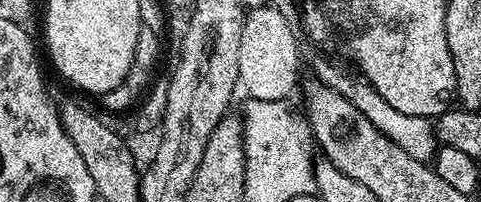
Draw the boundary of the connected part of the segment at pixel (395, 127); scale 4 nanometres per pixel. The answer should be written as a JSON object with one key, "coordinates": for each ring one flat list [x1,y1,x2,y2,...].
{"coordinates":[[324,57,317,59,313,76,323,85,338,91,346,99,350,99,350,103,354,103,354,107,358,107,358,111,362,111,362,115,366,115,366,119,370,119,370,123,374,123,374,127,378,127,389,139,398,143,398,147,402,147,402,151,406,151,406,155,414,155,414,159,425,163,431,162,435,158,438,142,433,118,422,115,402,115,402,111,390,107,390,103,386,103,386,99,382,99,382,95,378,95,378,91,368,81,358,77,356,79,350,73,343,73,334,62,327,61]]}

